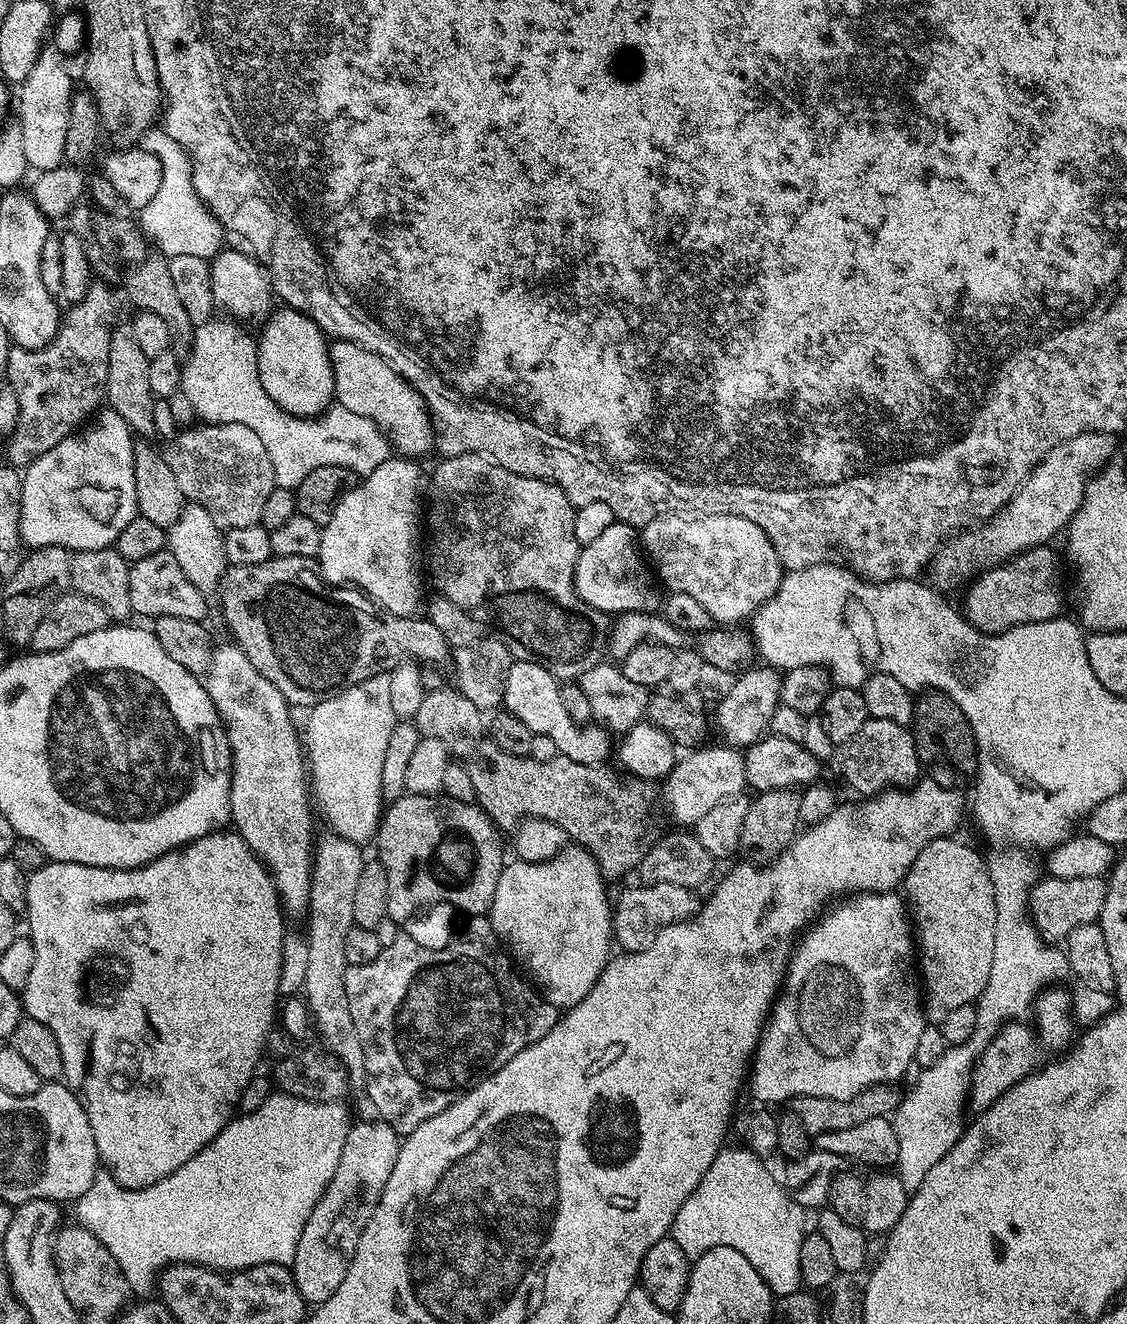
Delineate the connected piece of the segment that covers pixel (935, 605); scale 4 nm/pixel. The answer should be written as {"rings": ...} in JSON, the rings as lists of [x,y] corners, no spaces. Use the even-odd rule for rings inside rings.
{"rings":[[[812,564],[797,572],[789,571],[781,579],[780,589],[750,617],[750,625],[752,624],[750,635],[756,642],[759,659],[765,665],[777,670],[823,665],[831,673],[831,679],[842,687],[859,689],[871,676],[881,672],[882,674],[893,675],[913,694],[920,694],[925,690],[941,692],[943,688],[952,688],[952,620],[957,620],[961,613],[956,608],[951,608],[940,597],[943,595],[935,587],[929,586],[927,583],[925,583],[926,585],[920,583],[922,582],[919,579],[890,580],[877,583],[874,580],[865,580],[863,576],[858,576],[839,564]]]}

